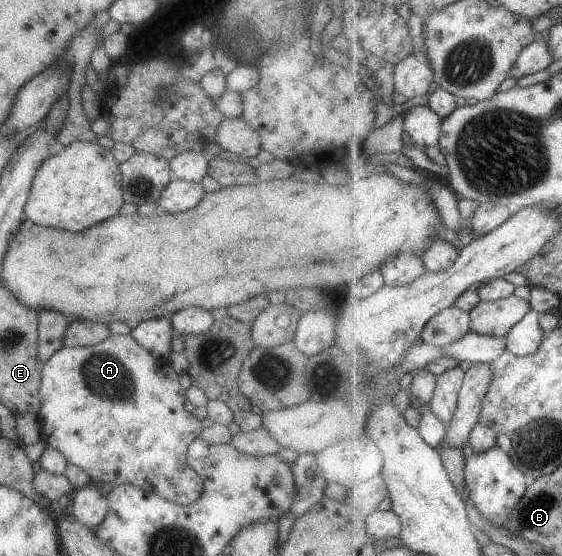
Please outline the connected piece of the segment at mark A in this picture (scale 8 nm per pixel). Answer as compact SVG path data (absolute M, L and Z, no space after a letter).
M111 333L104 341L98 342L96 345L62 347L42 366L39 389L41 406L36 414L41 423L42 440L48 446L62 452L68 463L73 463L76 467L82 467L89 477L93 481L98 481L98 483L110 483L113 486L130 484L178 505L194 503L200 497L203 490L203 479L194 471L193 467L190 467L187 460L187 451L189 445L200 436L203 427L201 421L184 408L184 402L187 400L186 390L178 382L180 376L174 371L169 360L154 357L154 354L144 349L131 334Z

